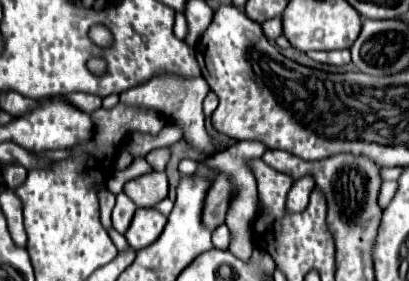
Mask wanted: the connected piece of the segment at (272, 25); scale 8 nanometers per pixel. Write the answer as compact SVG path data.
M272 18L272 20L266 20L262 24L262 30L264 30L264 36L268 40L276 40L280 34L282 34L282 24L280 24L280 18Z

